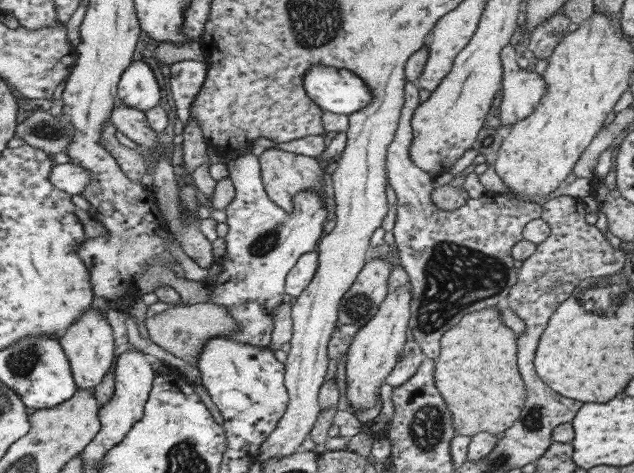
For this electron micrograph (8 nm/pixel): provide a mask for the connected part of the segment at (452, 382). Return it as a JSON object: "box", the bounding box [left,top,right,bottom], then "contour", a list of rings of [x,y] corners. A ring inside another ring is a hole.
{"box":[435,306,526,435],"contour":[[[495,306],[464,315],[440,340],[435,387],[452,415],[456,435],[500,434],[510,428],[526,404],[526,389],[516,366],[516,334],[506,330]]]}

